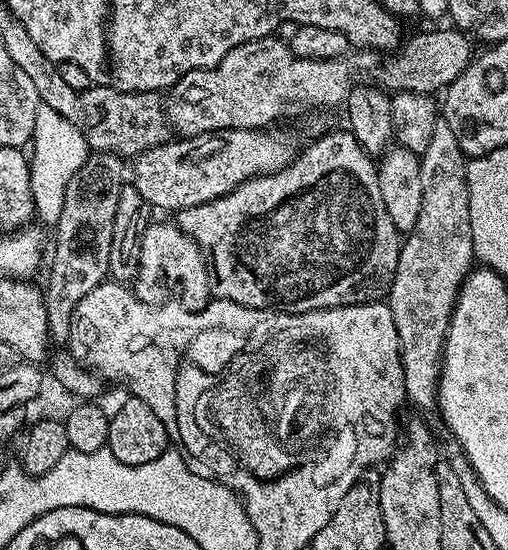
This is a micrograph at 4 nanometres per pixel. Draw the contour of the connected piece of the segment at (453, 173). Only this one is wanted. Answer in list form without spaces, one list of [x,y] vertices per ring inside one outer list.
[[[443,122],[434,126],[430,144],[420,156],[422,211],[414,230],[403,237],[398,270],[386,297],[388,312],[394,314],[396,342],[400,345],[404,371],[404,395],[420,408],[437,407],[440,359],[444,339],[460,287],[474,267],[470,238],[470,198],[466,186],[468,165],[454,130]]]

